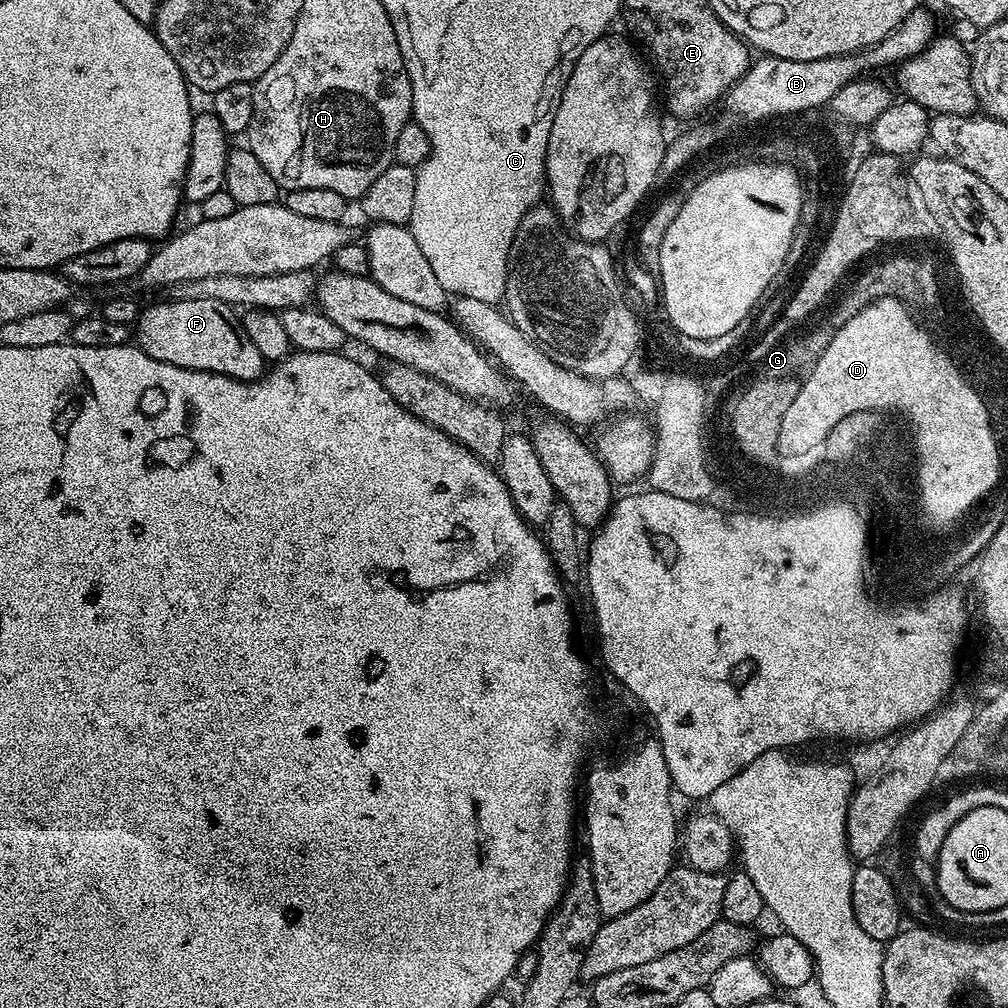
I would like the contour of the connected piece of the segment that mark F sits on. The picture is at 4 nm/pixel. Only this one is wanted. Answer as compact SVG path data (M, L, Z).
M167 298L161 299L161 304L152 304L149 308L145 307L134 325L134 338L138 346L144 352L150 354L150 358L158 358L158 362L166 362L174 366L182 366L190 370L202 370L203 372L213 372L214 374L222 374L229 376L235 380L258 380L266 371L266 361L262 354L258 352L258 347L250 342L250 337L245 332L241 331L241 317L238 315L237 309L227 306L221 306L214 298L190 298L189 300L170 300Z

